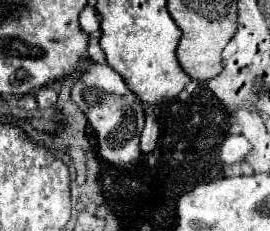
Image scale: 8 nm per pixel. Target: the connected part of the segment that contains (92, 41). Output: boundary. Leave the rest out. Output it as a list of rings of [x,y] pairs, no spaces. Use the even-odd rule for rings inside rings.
[[[96,32],[90,35],[88,43],[88,56],[91,61],[94,60],[94,62],[97,63],[106,63],[105,54],[100,47],[99,36],[101,36],[101,32]]]

